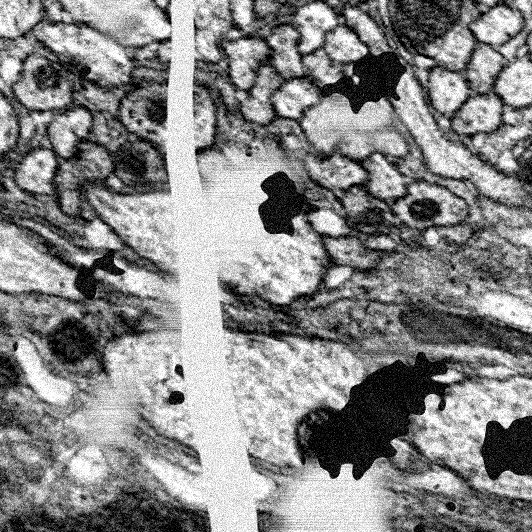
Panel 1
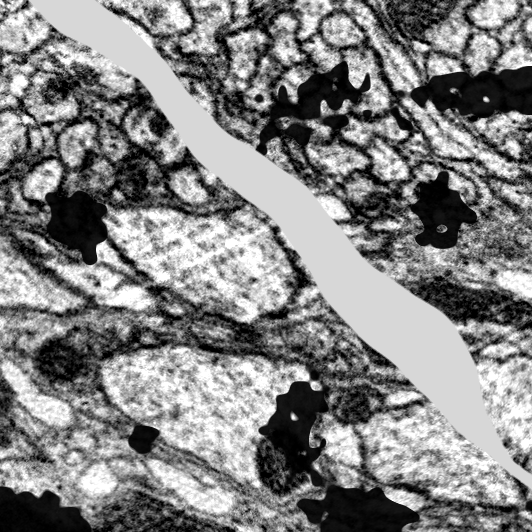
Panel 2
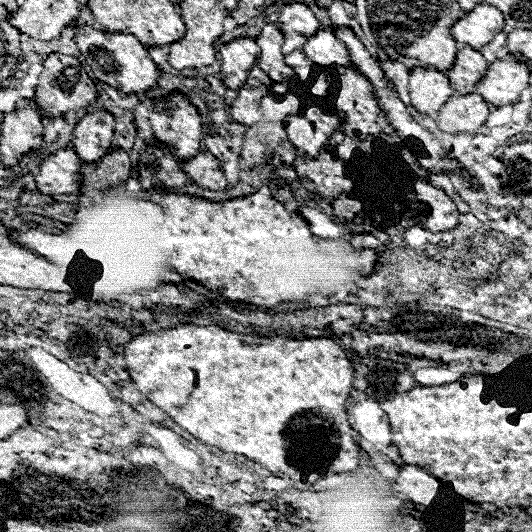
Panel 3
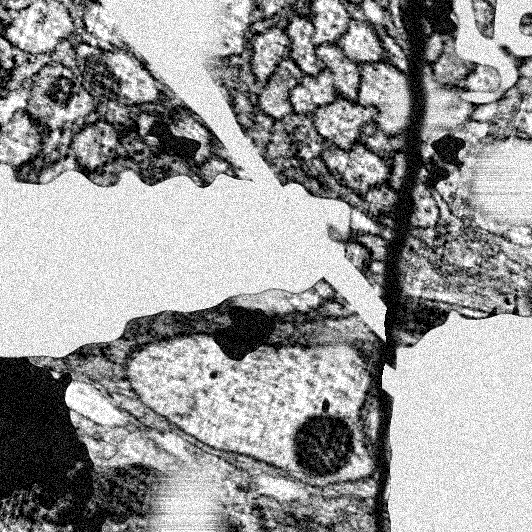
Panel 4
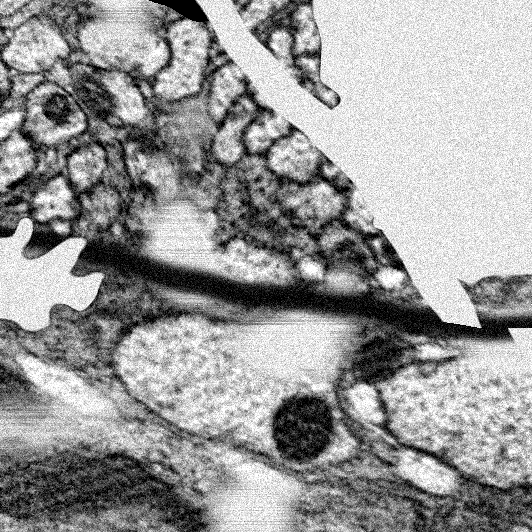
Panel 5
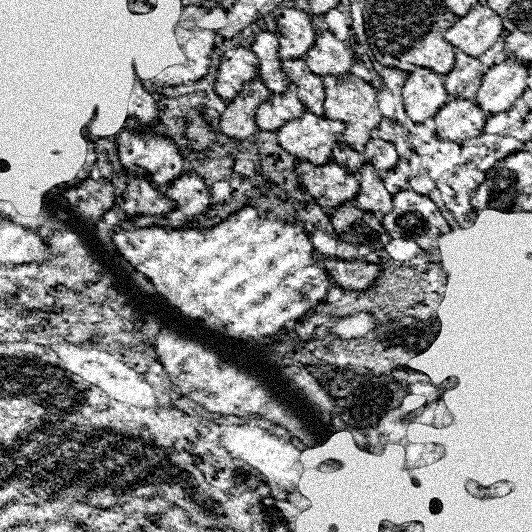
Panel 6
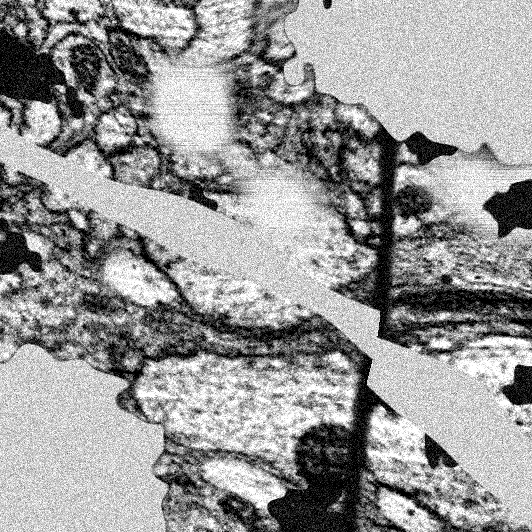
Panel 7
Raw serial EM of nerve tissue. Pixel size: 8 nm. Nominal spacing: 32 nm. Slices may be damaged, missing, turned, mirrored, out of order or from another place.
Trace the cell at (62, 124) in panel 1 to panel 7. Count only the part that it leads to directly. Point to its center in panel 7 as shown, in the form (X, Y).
(115, 131)

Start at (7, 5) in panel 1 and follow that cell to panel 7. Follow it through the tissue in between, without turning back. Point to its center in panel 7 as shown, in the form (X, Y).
(66, 0)

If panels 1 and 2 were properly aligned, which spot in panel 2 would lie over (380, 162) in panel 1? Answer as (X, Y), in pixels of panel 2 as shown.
(380, 147)

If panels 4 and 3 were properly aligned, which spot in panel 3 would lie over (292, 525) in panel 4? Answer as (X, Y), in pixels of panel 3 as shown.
(282, 521)

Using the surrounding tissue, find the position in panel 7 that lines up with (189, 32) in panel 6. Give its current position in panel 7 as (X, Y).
(219, 13)

